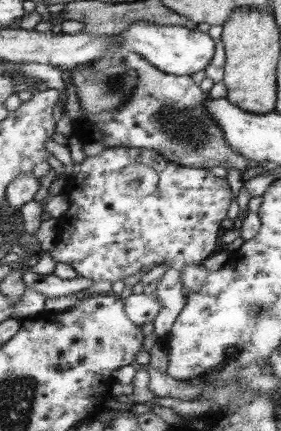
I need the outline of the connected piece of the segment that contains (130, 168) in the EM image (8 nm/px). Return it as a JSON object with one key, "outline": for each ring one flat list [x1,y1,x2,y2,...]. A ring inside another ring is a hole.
{"outline":[[126,146,106,147,100,155,86,158,80,164,74,163,70,172,64,188,65,194,70,197,70,206,57,218,59,236,51,250,53,260,72,265,80,276,96,284,103,281,114,283,140,272,142,268,151,270,168,264,170,267,161,276,154,292,163,303,163,309,154,318,152,326,157,338,163,340,187,305,186,295,183,294,183,268,203,263,218,246,222,220,226,220,226,210,232,204,230,186,224,178,212,176,208,169,182,167,164,158,159,151]]}

